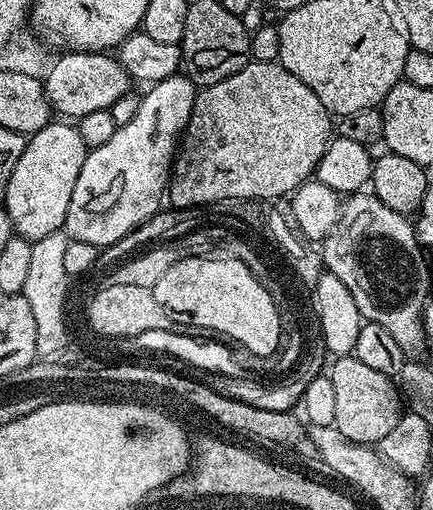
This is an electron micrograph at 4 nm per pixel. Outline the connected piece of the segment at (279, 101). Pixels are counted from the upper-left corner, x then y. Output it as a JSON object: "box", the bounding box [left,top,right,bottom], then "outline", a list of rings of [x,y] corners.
{"box":[167,59,335,209],"outline":[[[254,59],[252,62],[243,65],[233,76],[223,78],[214,84],[204,85],[196,93],[194,106],[190,112],[190,118],[185,124],[183,135],[180,137],[179,147],[176,149],[176,157],[169,174],[167,200],[172,207],[192,209],[194,206],[201,206],[197,204],[214,206],[225,198],[243,198],[260,202],[285,198],[316,173],[319,158],[323,158],[330,140],[335,135],[335,124],[331,119],[331,114],[325,109],[323,102],[319,102],[319,98],[315,98],[311,89],[303,86],[303,82],[299,82],[299,78],[295,78],[295,74],[291,74],[281,63],[274,62],[272,59],[270,59],[271,61],[256,60]]]}

